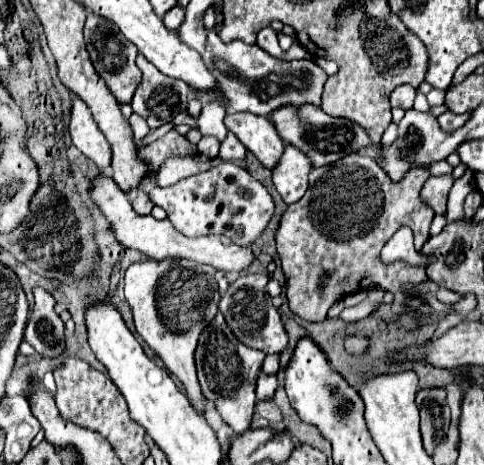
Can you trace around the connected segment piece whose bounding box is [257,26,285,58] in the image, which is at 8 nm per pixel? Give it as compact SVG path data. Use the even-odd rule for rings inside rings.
M271 26L263 28L263 30L257 34L257 46L261 46L265 52L269 52L269 54L275 56L275 58L285 58L285 54L283 54L281 48L279 48L279 42L277 42L277 32L275 32Z

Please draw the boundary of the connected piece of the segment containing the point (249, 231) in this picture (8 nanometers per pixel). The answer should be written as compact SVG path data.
M221 162L207 172L183 178L171 188L155 186L149 196L155 206L161 206L167 212L171 224L185 236L223 234L239 246L251 246L267 228L275 210L265 186L259 184L247 170L231 162Z

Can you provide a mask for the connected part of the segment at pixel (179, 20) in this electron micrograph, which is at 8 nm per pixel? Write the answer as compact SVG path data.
M175 6L175 8L171 8L171 10L167 12L167 16L163 16L163 22L165 22L165 26L167 26L169 30L177 30L177 28L183 24L183 18L185 18L185 8Z

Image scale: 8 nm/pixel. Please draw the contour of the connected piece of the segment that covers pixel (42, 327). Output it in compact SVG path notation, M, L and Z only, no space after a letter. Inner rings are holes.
M35 286L33 296L35 306L29 312L25 326L25 342L29 342L41 356L55 358L65 350L63 320L55 312L55 300L47 290Z

